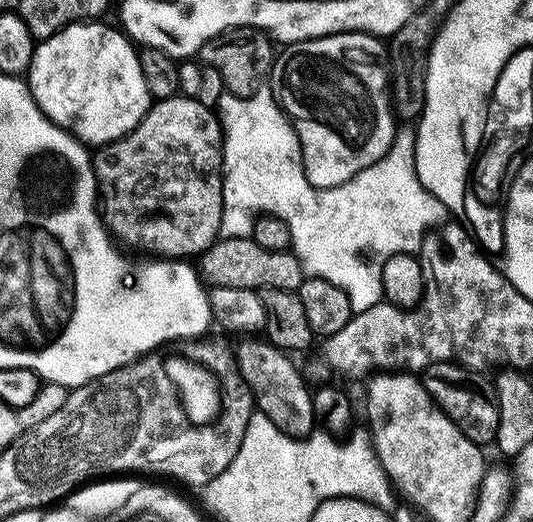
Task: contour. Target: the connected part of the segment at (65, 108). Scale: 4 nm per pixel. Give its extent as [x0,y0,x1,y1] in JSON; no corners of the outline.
[26,22,154,146]

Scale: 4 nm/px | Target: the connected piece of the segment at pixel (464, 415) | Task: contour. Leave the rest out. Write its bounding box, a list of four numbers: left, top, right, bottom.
[422,362,499,446]

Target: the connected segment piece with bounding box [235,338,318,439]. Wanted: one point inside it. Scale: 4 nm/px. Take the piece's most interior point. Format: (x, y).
(278, 389)

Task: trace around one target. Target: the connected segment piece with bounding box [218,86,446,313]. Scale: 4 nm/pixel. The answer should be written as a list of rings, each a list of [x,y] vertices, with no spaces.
[[[261,87],[252,96],[234,96],[225,94],[218,105],[220,127],[224,130],[224,189],[222,190],[222,222],[220,236],[248,236],[250,219],[248,212],[277,216],[286,226],[290,226],[292,238],[328,238],[328,242],[338,242],[344,252],[348,252],[348,260],[344,264],[352,264],[360,252],[364,252],[364,288],[372,288],[372,292],[352,292],[352,288],[341,288],[342,293],[349,299],[353,313],[370,310],[364,304],[364,296],[368,300],[381,303],[382,266],[394,258],[394,254],[419,253],[424,245],[424,237],[429,231],[443,225],[446,220],[446,209],[422,182],[416,173],[416,129],[412,126],[400,126],[396,129],[396,136],[392,139],[390,150],[386,150],[388,160],[400,160],[400,164],[384,164],[384,157],[374,162],[376,168],[366,166],[354,178],[342,182],[342,186],[333,188],[315,188],[304,173],[304,165],[300,163],[300,143],[298,134],[294,130],[291,120],[284,109],[276,103],[271,87]]]

